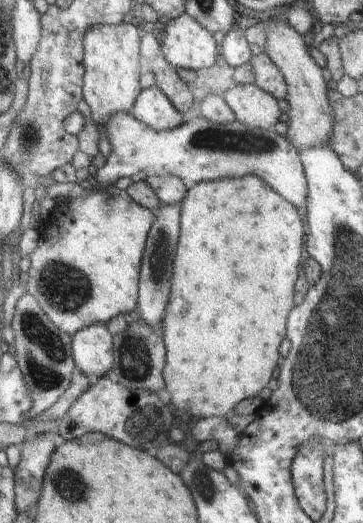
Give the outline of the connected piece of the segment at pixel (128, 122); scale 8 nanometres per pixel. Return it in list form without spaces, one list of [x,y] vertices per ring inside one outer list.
[[[116,113],[100,129],[100,136],[107,138],[111,146],[110,155],[105,164],[97,170],[95,182],[91,186],[101,189],[114,185],[125,176],[132,176],[139,170],[147,175],[172,175],[180,178],[187,186],[218,180],[218,178],[242,178],[256,175],[278,190],[294,206],[306,208],[308,185],[297,148],[285,137],[274,130],[257,129],[234,121],[226,124],[217,123],[198,114],[172,130],[157,131],[139,121],[132,113]]]

